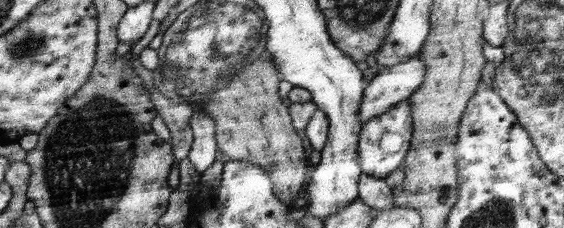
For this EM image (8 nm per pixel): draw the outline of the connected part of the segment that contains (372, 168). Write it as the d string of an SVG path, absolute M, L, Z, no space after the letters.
M405 100L400 105L385 111L378 117L368 119L362 124L359 134L359 160L364 173L372 177L385 178L391 175L399 165L404 163L411 149L412 141L412 109L410 101Z

